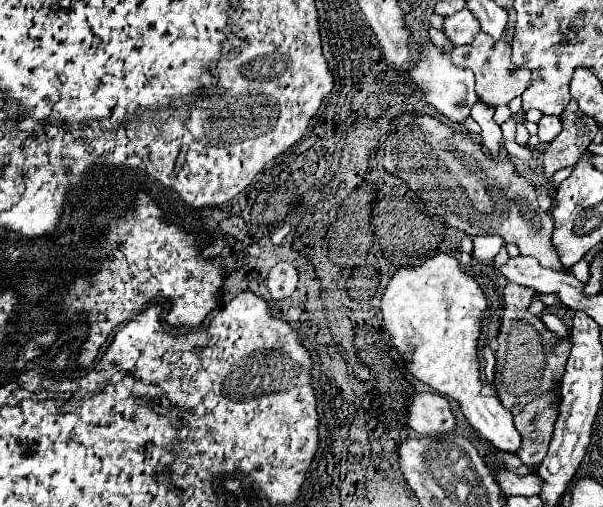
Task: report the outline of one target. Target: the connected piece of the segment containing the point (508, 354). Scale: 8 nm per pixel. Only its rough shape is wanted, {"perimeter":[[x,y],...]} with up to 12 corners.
{"perimeter":[[507,283],[495,387],[539,465],[559,415],[571,341],[527,307],[535,291]]}

